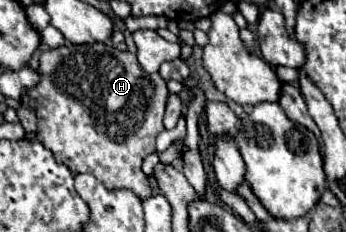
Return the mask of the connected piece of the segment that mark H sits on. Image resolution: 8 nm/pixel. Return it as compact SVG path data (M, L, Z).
M65 43L57 49L47 49L39 57L37 73L39 83L21 95L21 105L31 107L37 115L37 137L33 139L43 143L71 173L91 173L109 191L129 189L139 195L141 201L149 199L151 183L141 171L141 163L155 151L155 137L165 129L163 113L169 89L163 77L159 73L145 73L133 53L119 51L105 43Z

